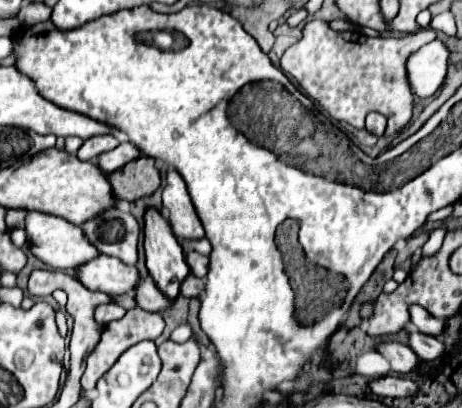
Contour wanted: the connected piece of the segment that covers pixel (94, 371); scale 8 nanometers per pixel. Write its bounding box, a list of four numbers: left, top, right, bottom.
[81,308,165,390]

